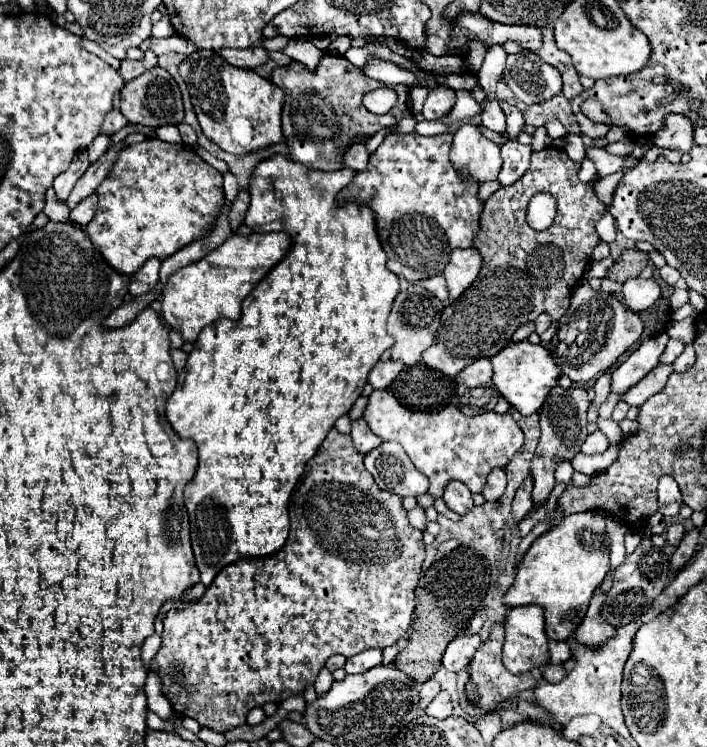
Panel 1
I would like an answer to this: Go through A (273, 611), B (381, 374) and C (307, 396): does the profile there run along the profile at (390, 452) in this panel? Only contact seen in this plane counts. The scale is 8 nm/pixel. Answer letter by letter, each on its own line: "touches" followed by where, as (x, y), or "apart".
A: touches (375, 480)
B: apart
C: apart

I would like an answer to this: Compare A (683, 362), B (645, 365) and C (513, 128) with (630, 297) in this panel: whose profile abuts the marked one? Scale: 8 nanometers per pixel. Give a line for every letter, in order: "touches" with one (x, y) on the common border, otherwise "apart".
A: apart
B: apart
C: apart

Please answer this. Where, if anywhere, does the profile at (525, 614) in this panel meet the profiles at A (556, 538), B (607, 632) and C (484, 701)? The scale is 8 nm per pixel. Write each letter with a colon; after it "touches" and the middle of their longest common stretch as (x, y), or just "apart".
A: touches (543, 614)
B: apart
C: touches (503, 661)

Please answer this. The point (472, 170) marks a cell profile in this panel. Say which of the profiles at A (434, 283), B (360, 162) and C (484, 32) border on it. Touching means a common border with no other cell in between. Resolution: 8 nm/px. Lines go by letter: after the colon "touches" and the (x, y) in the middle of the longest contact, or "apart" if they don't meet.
A: apart
B: apart
C: apart

